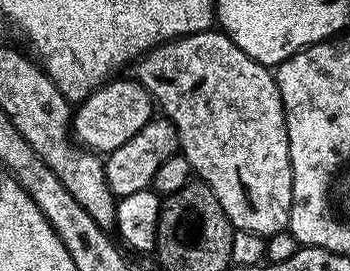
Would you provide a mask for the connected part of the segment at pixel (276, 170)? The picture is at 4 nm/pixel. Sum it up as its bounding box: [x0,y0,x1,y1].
[136,28,294,236]

